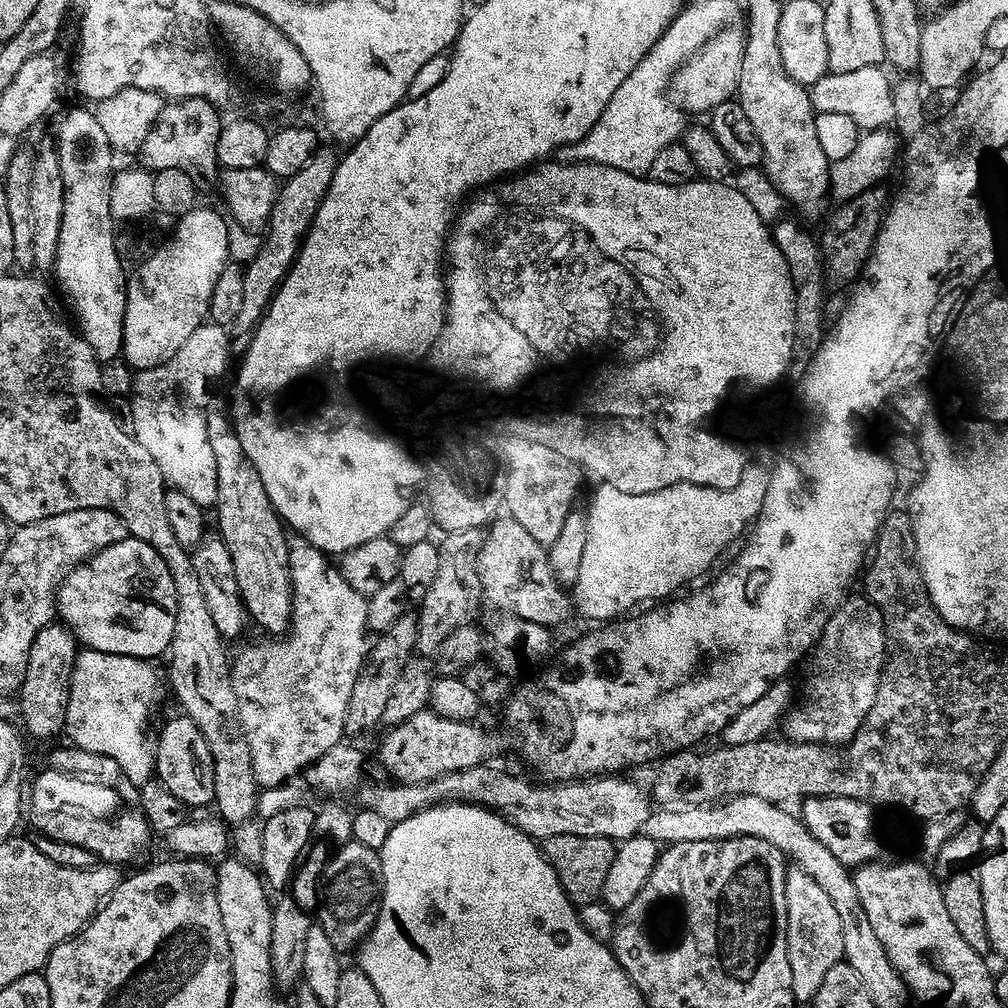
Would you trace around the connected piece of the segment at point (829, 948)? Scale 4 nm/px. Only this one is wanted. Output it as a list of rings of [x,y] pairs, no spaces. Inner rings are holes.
[[[792,866],[784,873],[784,889],[786,890],[786,958],[790,958],[790,982],[792,993],[797,1001],[811,1001],[816,995],[818,986],[822,984],[822,978],[826,976],[826,970],[830,966],[843,961],[842,950],[842,922],[838,922],[838,914],[834,905],[830,903],[830,894],[822,891],[822,886],[806,874],[806,870]]]

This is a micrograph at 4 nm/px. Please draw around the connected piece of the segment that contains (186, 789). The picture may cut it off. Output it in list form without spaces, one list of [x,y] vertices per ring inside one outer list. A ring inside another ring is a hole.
[[[176,714],[176,717],[165,726],[160,732],[160,737],[154,740],[154,772],[162,781],[170,794],[174,794],[174,798],[180,800],[181,805],[188,804],[208,804],[211,805],[215,801],[214,794],[214,762],[210,754],[210,746],[206,746],[206,738],[202,738],[202,730],[198,730],[198,726],[194,726],[194,722],[189,716]]]

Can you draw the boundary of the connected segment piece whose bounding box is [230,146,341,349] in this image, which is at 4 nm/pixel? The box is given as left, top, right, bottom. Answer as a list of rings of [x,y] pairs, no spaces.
[[[318,146],[314,154],[310,154],[310,162],[298,170],[298,174],[287,177],[280,184],[280,193],[274,202],[274,210],[270,210],[268,226],[262,233],[264,241],[260,249],[252,256],[249,264],[243,265],[244,277],[242,306],[238,310],[238,318],[230,326],[230,339],[237,349],[244,348],[253,343],[256,325],[268,311],[268,303],[272,300],[272,293],[279,288],[284,276],[291,268],[296,253],[304,238],[304,233],[312,224],[316,211],[324,195],[330,190],[330,182],[340,164],[341,153],[332,148]]]

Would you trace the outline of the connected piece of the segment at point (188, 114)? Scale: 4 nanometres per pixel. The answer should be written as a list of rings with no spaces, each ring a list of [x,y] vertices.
[[[186,98],[165,103],[154,126],[150,126],[150,134],[146,134],[139,146],[139,163],[149,170],[182,170],[197,182],[215,181],[218,176],[218,165],[215,155],[210,154],[210,146],[215,146],[218,142],[222,127],[222,119],[220,120],[216,111],[217,105],[202,98]]]

